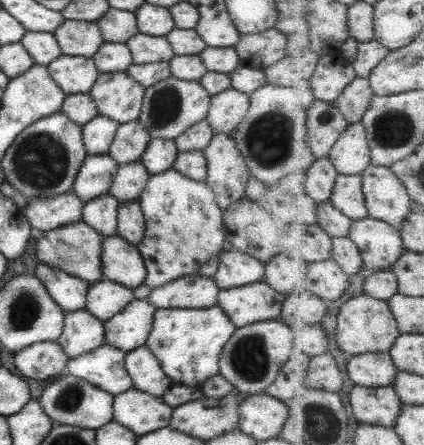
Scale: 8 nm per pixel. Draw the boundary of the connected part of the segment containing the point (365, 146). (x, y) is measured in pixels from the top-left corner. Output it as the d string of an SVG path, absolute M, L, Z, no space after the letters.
M361 122L349 123L328 158L340 174L362 175L372 166L371 146L365 126Z

